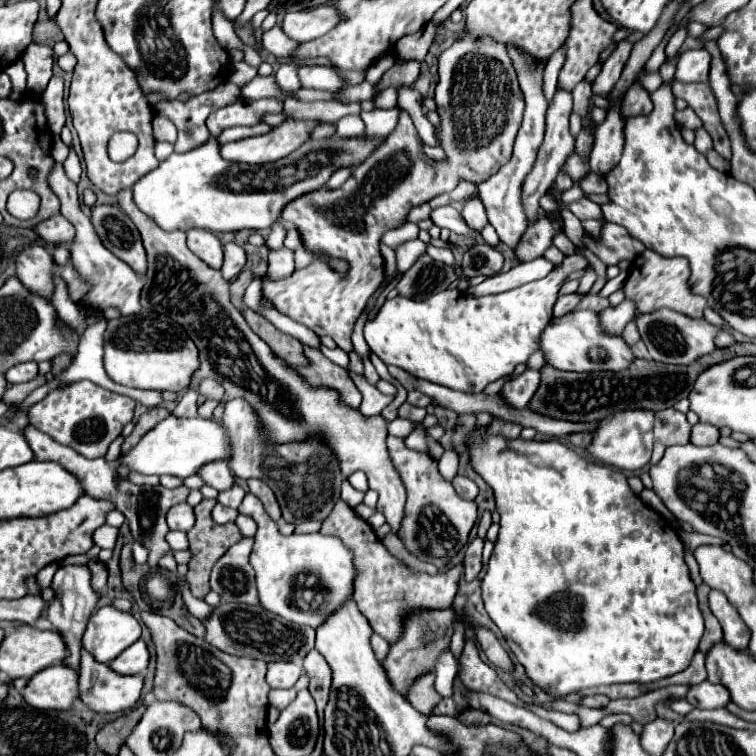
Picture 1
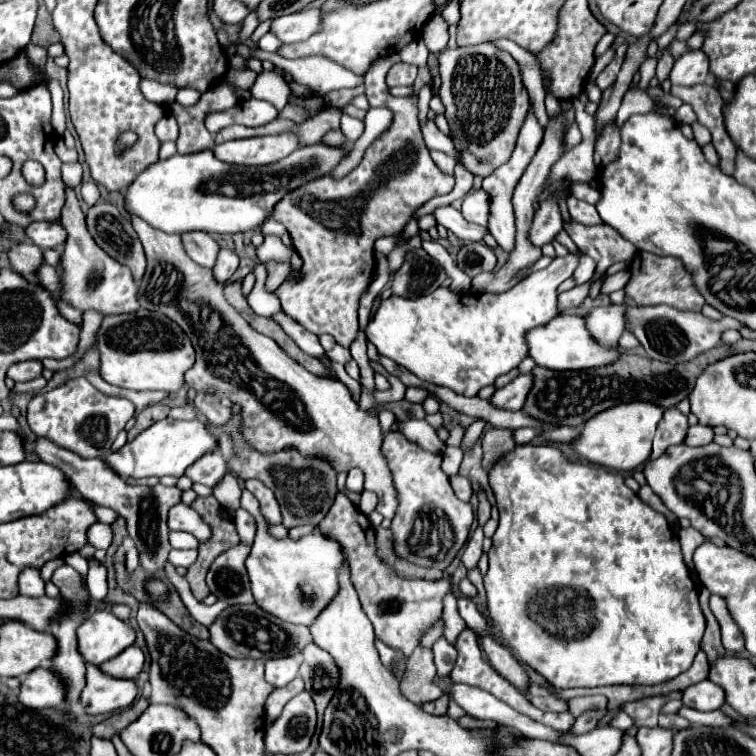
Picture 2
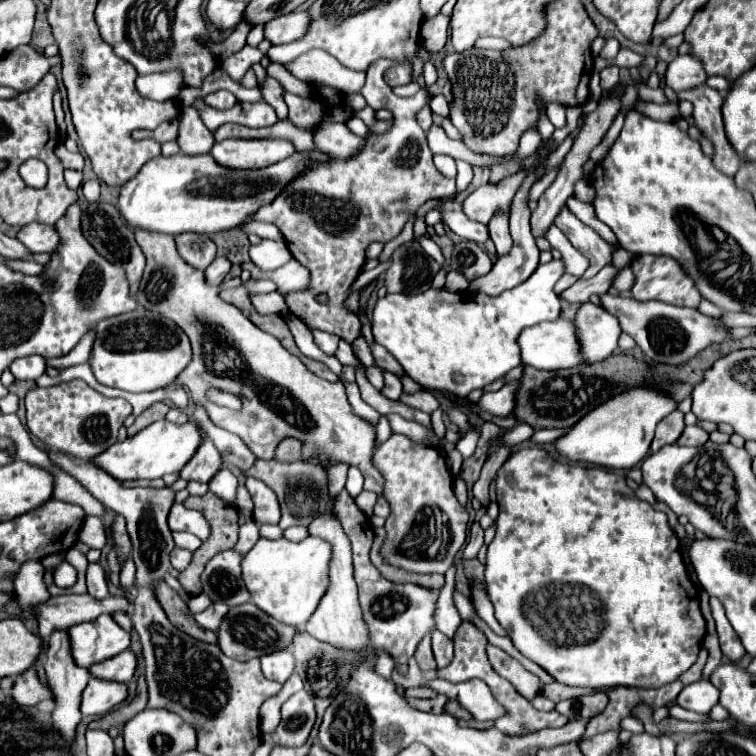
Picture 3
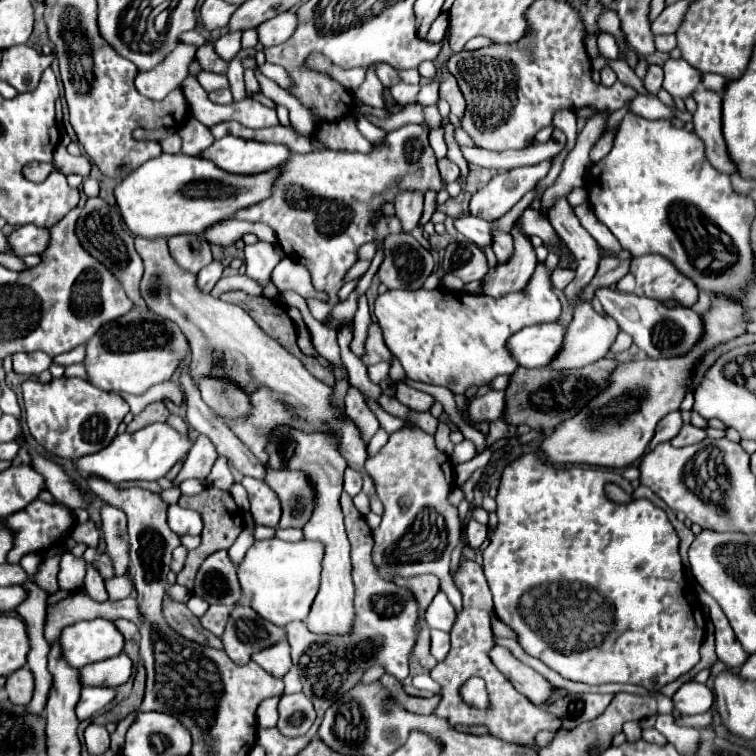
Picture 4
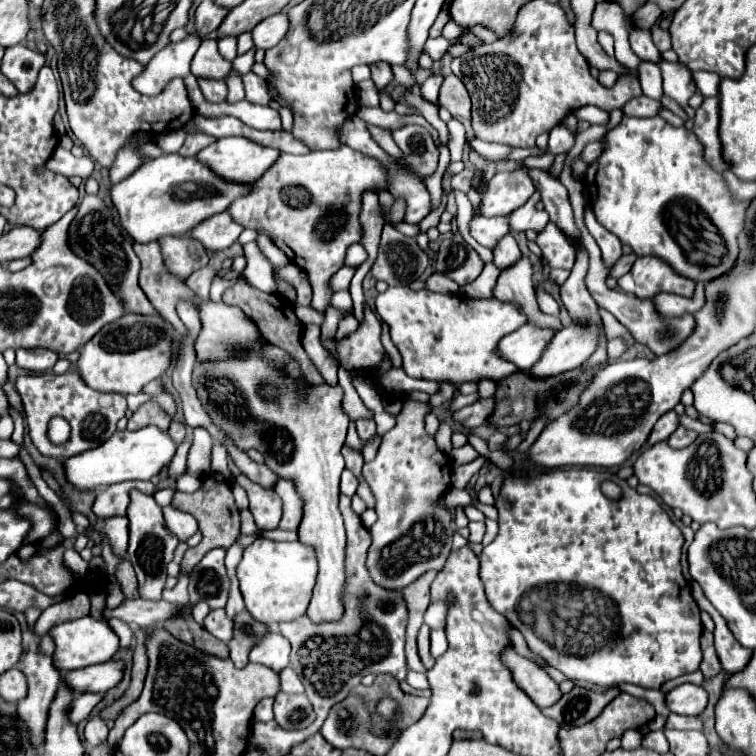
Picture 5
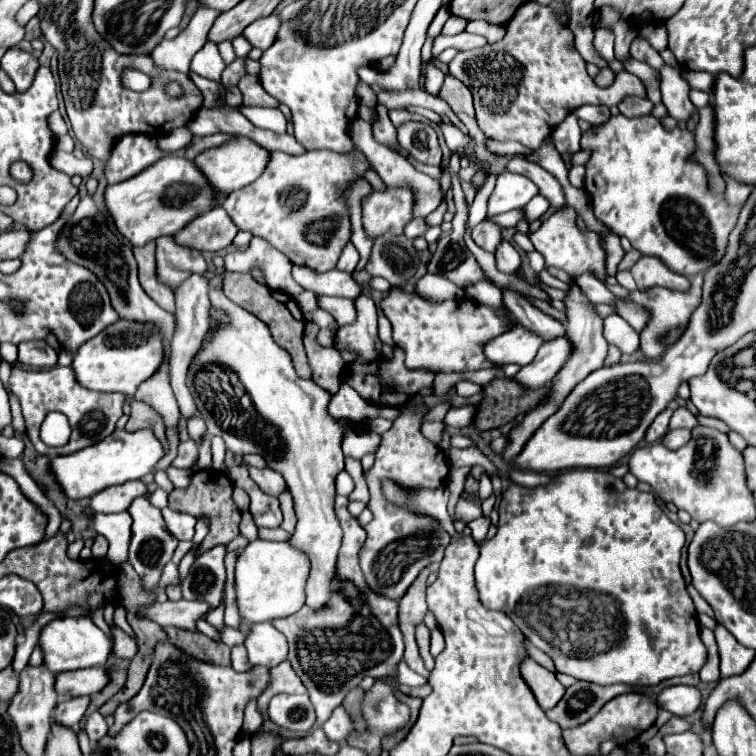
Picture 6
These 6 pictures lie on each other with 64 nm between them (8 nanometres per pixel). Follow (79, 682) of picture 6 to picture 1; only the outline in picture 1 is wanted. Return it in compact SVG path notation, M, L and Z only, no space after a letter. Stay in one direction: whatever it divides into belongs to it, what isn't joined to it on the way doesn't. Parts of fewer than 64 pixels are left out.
M138 640L136 644L128 646L118 658L114 658L112 662L108 662L110 668L114 668L118 674L122 676L138 676L146 670L148 666L148 648L142 640Z

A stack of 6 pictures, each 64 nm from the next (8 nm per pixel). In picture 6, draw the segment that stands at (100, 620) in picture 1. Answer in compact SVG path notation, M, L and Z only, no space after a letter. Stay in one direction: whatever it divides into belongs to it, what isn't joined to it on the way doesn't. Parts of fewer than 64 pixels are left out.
M56 618L56 620L48 622L40 632L38 646L44 652L42 664L54 674L68 672L68 670L102 666L112 652L112 642L92 622L92 618Z

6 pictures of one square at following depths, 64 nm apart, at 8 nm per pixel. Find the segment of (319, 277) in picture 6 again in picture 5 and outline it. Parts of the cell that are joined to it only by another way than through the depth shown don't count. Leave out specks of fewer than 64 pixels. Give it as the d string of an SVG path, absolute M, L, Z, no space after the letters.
M346 266L340 268L330 280L328 280L328 288L332 292L340 292L340 290L348 290L350 288L350 282L354 275L355 269L348 268Z

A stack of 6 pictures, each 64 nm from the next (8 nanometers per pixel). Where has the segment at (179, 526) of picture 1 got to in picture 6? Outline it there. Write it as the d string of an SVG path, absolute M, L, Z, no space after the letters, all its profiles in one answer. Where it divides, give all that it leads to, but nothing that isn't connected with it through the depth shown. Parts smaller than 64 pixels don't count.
M164 508L162 516L164 516L164 522L166 522L172 536L176 536L178 540L192 540L194 538L194 524L196 524L194 516L182 514L182 512L172 512L170 508Z

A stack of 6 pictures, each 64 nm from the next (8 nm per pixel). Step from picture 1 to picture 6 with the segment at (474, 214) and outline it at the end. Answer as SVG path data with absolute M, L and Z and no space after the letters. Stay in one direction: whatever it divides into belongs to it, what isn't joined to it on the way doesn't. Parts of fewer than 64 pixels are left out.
M504 170L498 176L496 188L488 200L488 216L522 208L536 194L538 194L538 188L532 180L524 178L522 174L510 174L508 170Z

